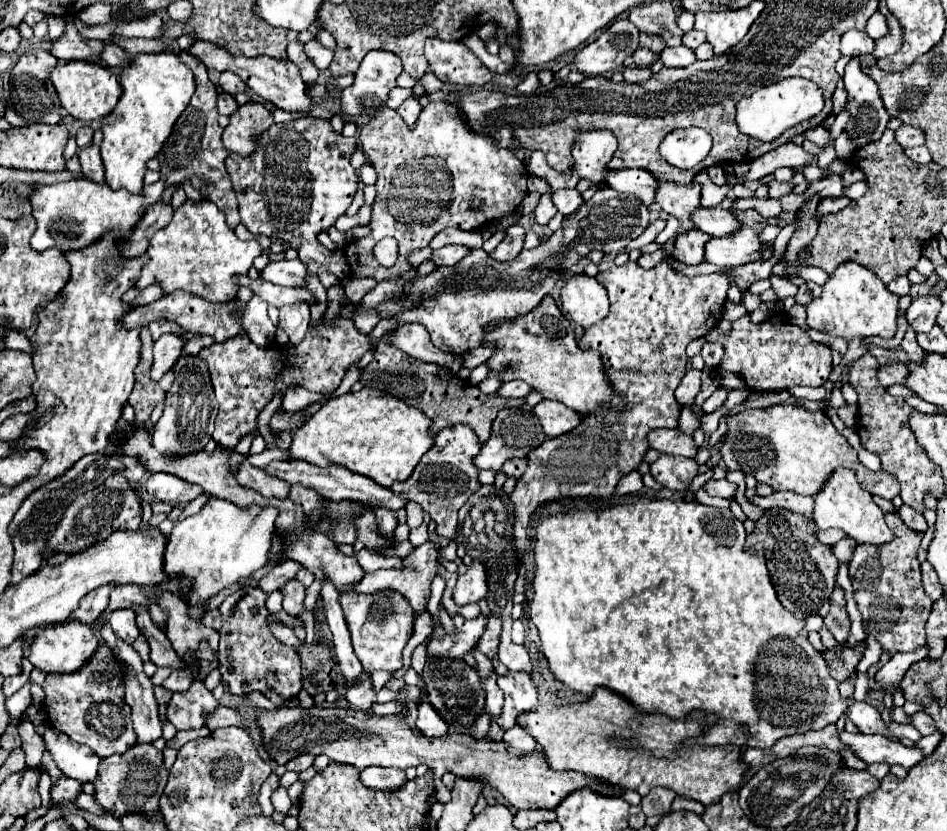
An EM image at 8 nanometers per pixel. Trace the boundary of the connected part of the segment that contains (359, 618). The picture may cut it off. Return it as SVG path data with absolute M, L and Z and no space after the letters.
M376 591L376 595L342 593L340 607L346 617L346 625L352 635L354 653L362 661L364 669L396 671L402 667L402 649L414 633L414 611L410 603L398 591Z

